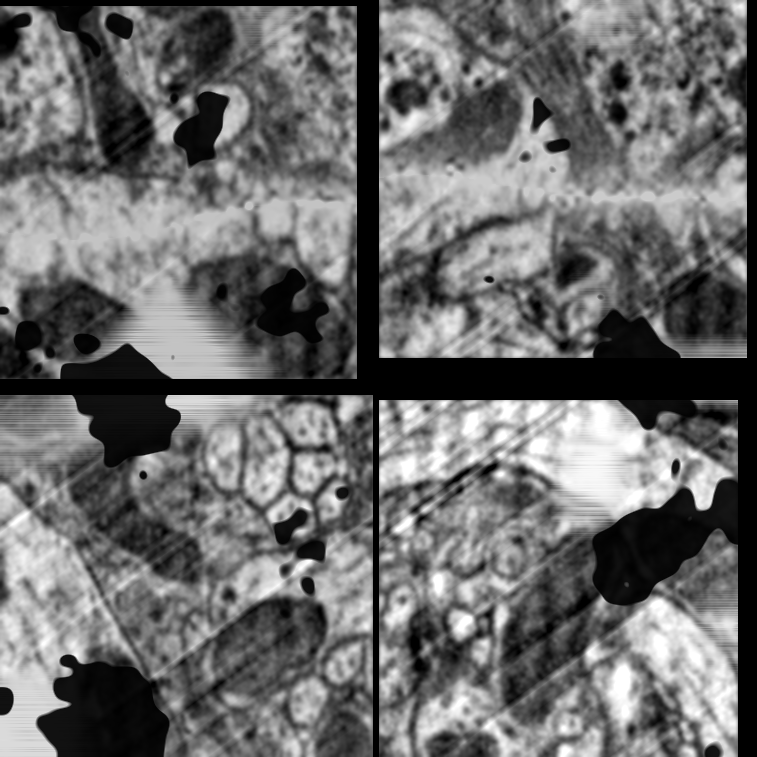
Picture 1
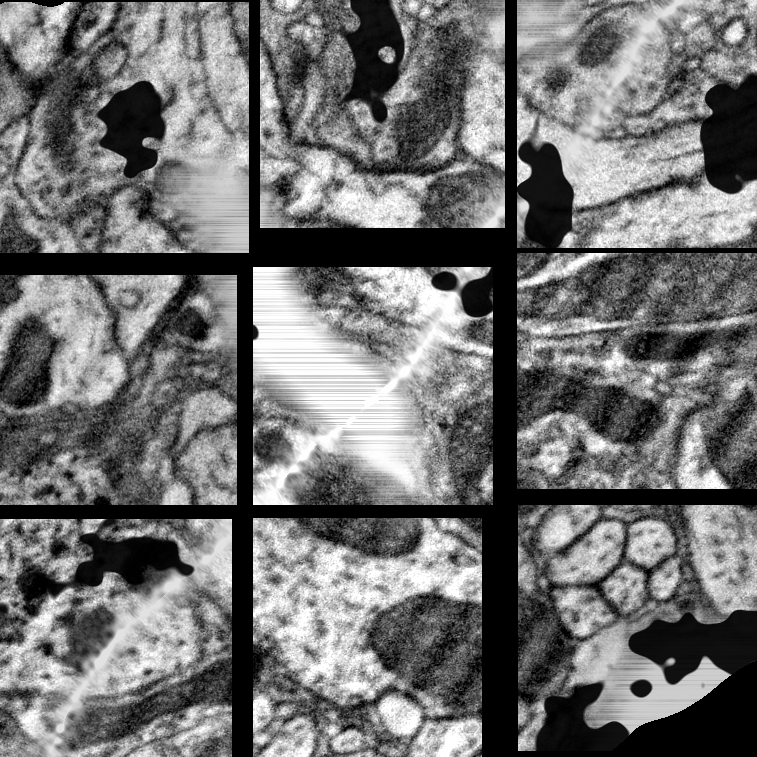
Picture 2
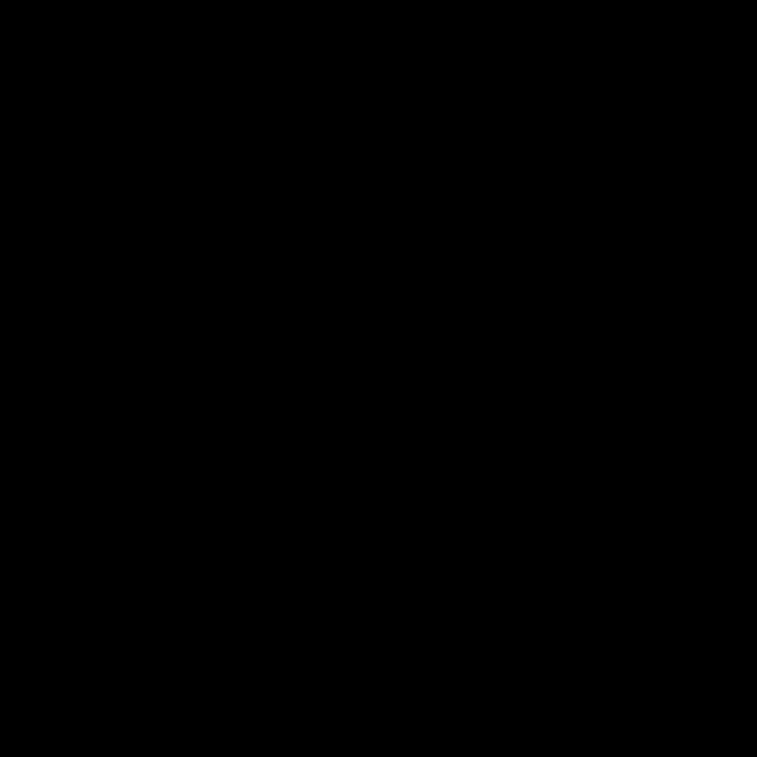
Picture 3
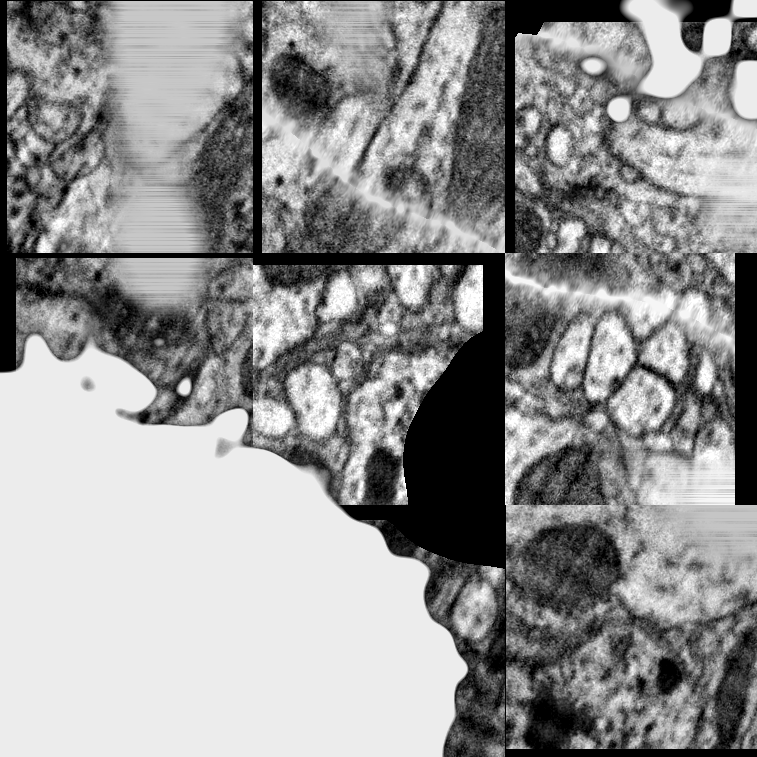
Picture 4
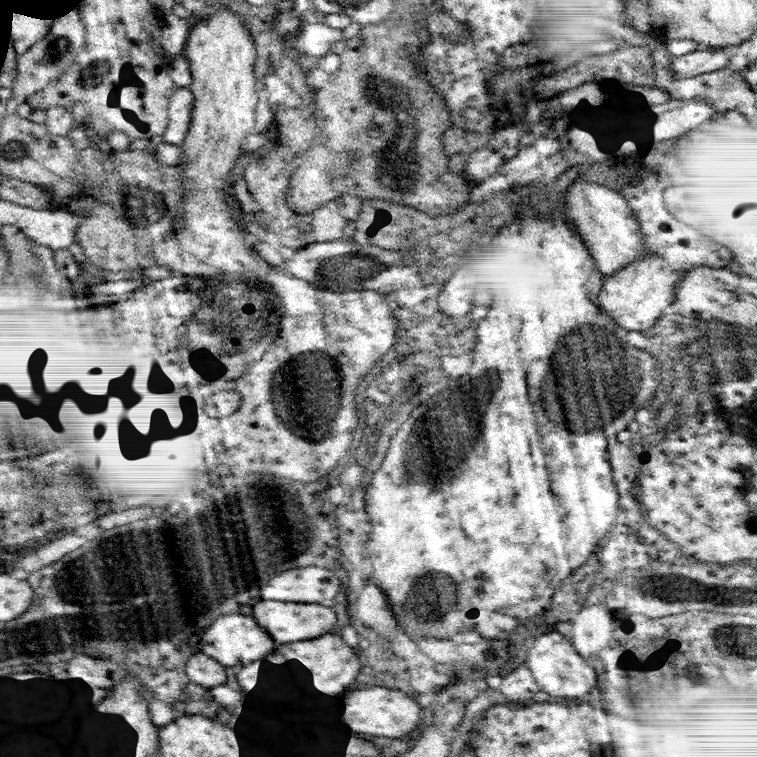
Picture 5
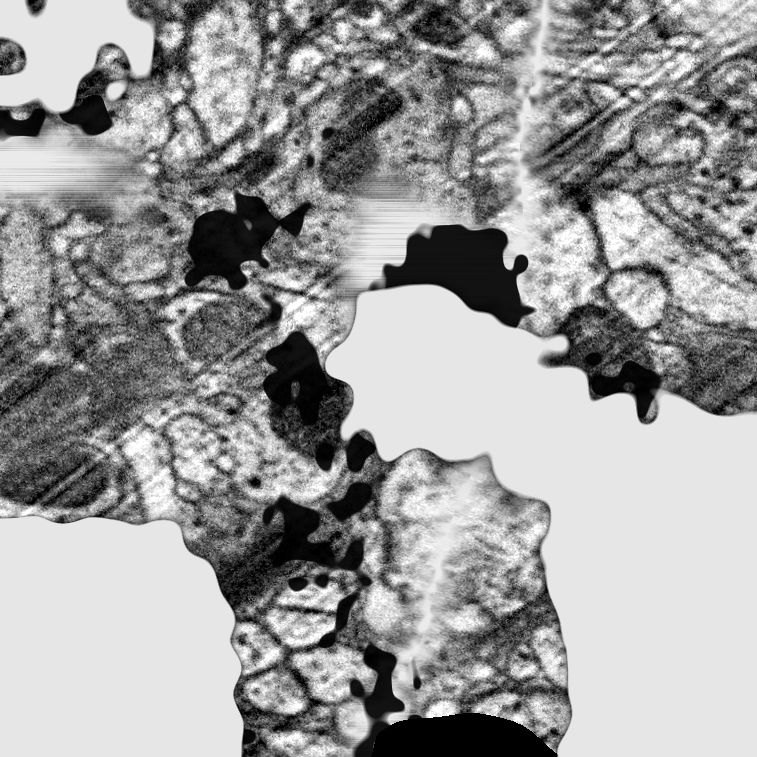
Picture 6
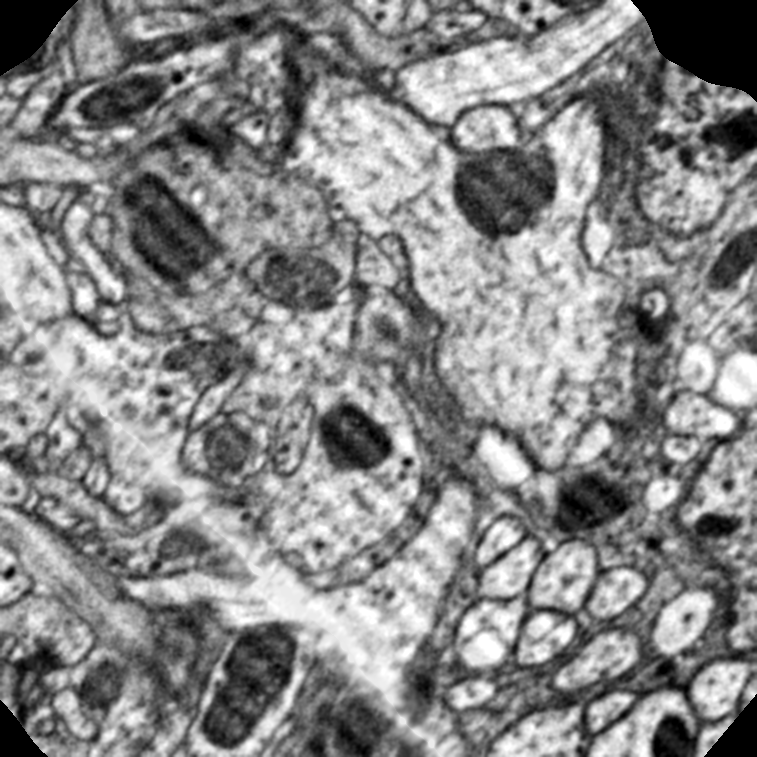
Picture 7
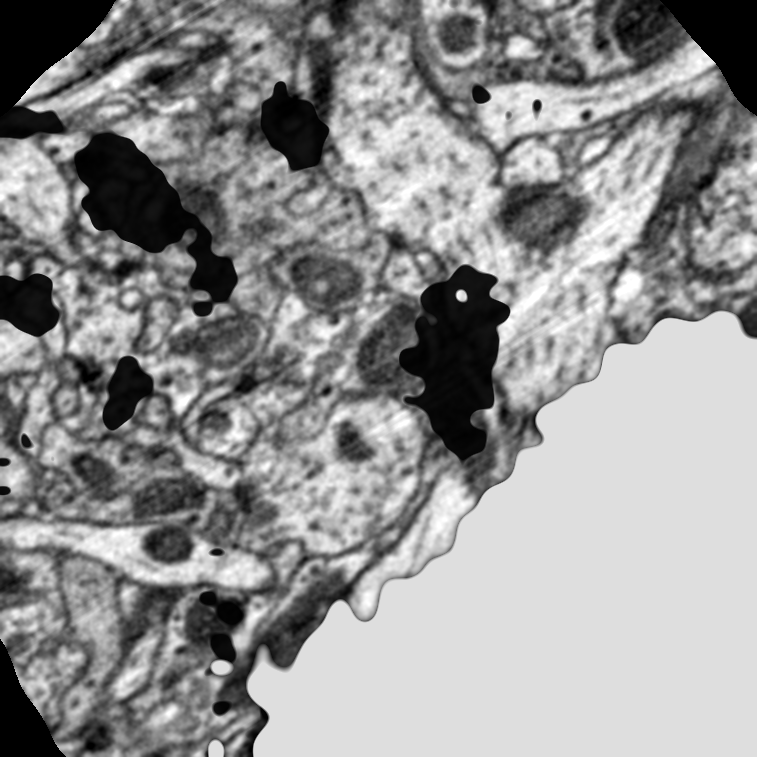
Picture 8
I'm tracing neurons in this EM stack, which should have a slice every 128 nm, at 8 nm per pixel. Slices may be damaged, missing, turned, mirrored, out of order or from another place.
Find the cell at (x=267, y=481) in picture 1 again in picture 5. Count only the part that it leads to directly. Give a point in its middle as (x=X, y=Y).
(x=286, y=623)

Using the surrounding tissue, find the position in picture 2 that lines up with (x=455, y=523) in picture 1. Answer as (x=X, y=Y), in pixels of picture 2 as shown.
(x=313, y=39)

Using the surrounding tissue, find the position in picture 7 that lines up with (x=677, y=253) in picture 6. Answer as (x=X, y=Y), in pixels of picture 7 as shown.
(x=473, y=68)

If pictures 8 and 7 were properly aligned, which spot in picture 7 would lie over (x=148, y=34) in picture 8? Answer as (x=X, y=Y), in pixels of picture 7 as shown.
(x=90, y=64)

